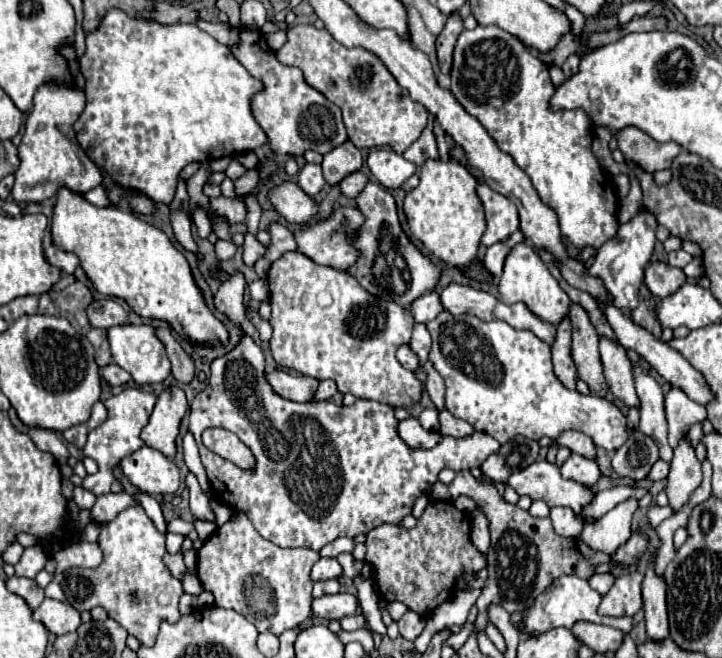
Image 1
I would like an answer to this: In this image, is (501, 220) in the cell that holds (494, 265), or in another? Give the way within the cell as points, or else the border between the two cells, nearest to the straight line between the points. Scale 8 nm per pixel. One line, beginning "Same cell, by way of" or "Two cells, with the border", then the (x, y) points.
Two cells, with the border (488, 248), (499, 241), (504, 241), (509, 235), (512, 235), (520, 228)

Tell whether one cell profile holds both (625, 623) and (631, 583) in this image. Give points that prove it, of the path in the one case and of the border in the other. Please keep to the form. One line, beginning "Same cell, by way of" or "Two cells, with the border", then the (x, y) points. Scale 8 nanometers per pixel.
Two cells, with the border (602, 596), (602, 601), (598, 608), (599, 615), (602, 615), (602, 617), (633, 617)

